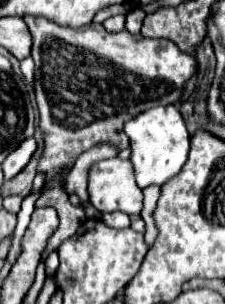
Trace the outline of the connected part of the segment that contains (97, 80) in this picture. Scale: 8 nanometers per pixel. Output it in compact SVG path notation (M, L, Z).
M23 17L25 23L29 25L29 31L33 35L33 61L35 61L35 95L37 95L37 105L41 113L41 131L45 137L45 149L43 157L39 161L39 173L47 175L47 189L45 193L37 199L35 207L53 207L61 219L59 229L51 235L49 247L43 251L41 261L53 253L61 241L73 237L73 233L79 229L79 225L87 219L85 211L81 207L73 207L69 203L67 193L61 187L61 181L65 175L57 177L59 171L65 165L73 165L75 159L87 151L89 147L107 141L117 145L119 149L129 147L129 139L123 133L123 125L139 115L145 109L153 109L159 105L175 105L181 97L181 89L185 81L195 73L197 61L189 57L187 53L181 53L177 45L165 39L147 39L143 35L133 35L129 31L119 31L119 33L109 33L103 25L99 23L89 23L85 27L61 27L45 17Z

